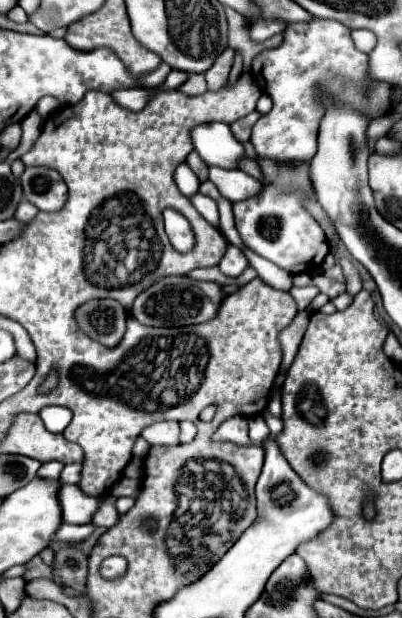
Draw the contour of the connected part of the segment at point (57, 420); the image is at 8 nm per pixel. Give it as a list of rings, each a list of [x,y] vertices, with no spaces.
[[[47,406],[39,412],[43,424],[51,430],[51,432],[57,432],[61,434],[69,422],[71,422],[71,412],[67,408],[61,408],[61,406]]]

